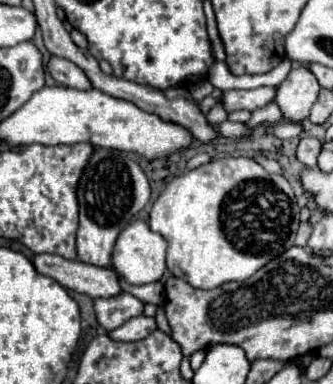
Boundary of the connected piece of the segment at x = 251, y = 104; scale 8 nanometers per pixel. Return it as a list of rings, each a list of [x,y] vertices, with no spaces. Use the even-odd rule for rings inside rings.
[[[257,87],[257,89],[251,89],[251,91],[223,91],[223,97],[219,99],[219,103],[229,113],[237,111],[237,109],[255,111],[255,109],[271,103],[273,97],[275,97],[273,87]]]

